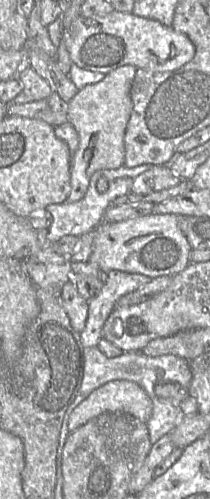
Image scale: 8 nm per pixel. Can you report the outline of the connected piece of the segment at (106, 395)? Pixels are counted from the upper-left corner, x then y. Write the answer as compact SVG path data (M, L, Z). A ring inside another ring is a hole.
M114 380L92 391L73 410L68 421L68 430L72 432L90 419L107 412L127 413L146 423L152 410L151 398L137 383Z

